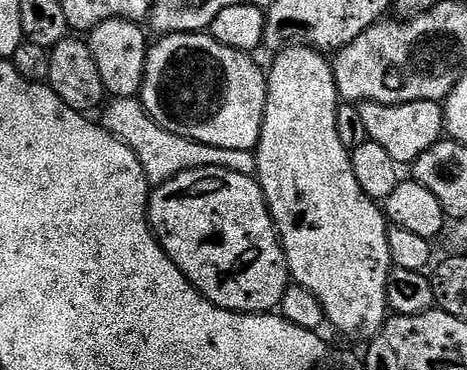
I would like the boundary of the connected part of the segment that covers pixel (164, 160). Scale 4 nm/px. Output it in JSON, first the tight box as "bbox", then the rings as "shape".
{"bbox":[102,96,234,184],"shape":[[[136,96],[116,98],[115,101],[113,101],[113,106],[105,112],[102,122],[111,134],[115,134],[116,137],[122,139],[123,142],[128,143],[128,145],[139,154],[140,160],[144,164],[144,169],[150,172],[150,178],[153,183],[159,184],[165,182],[174,176],[178,176],[182,172],[193,170],[199,166],[233,165],[234,160],[232,160],[232,156],[234,156],[234,150],[230,145],[223,144],[223,146],[216,146],[220,144],[213,144],[208,140],[199,142],[198,139],[191,138],[188,134],[179,134],[176,130],[167,130],[167,128],[139,102],[138,98],[139,97]]]}

